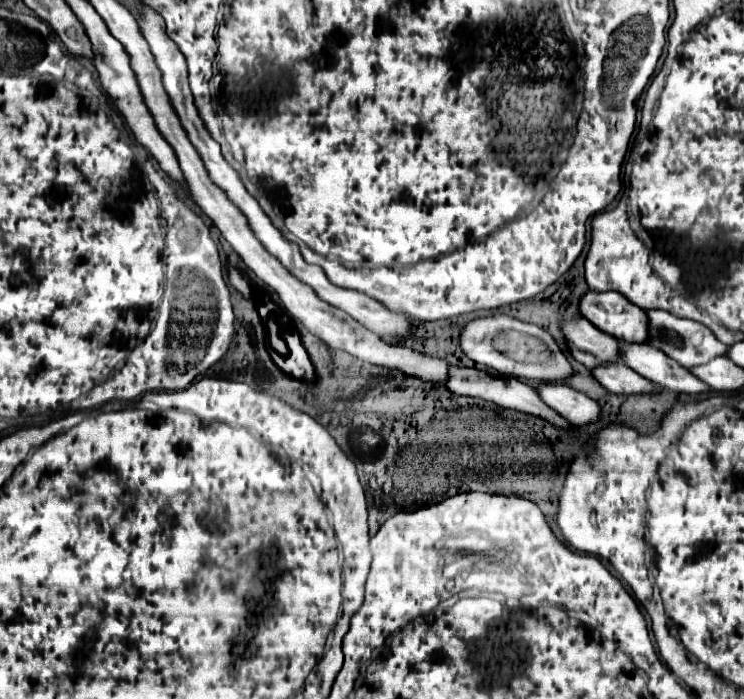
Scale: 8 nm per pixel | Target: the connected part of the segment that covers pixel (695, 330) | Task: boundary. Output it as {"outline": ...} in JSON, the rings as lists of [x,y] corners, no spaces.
{"outline":[[[645,311],[645,313],[649,317],[647,341],[653,347],[661,349],[667,357],[681,363],[683,367],[695,367],[695,365],[701,365],[701,363],[725,353],[725,345],[721,341],[717,341],[715,335],[705,325],[701,325],[697,321],[691,321],[691,319],[675,317],[667,311]]]}

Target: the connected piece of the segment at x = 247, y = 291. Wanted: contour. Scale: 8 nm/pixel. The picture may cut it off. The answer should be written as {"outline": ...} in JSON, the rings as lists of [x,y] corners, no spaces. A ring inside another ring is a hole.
{"outline":[[[229,269],[229,281],[245,299],[251,299],[251,283],[237,269]]]}

